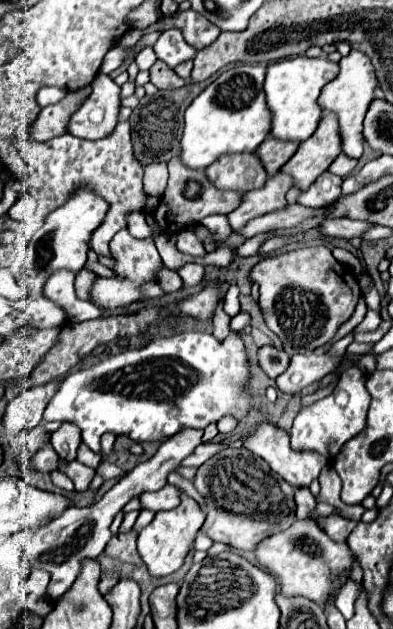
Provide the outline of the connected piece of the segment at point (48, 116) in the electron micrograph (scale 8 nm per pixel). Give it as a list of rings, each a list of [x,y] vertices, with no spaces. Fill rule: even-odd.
[[[91,87],[81,91],[69,91],[59,105],[42,108],[33,127],[29,129],[30,136],[36,141],[48,141],[59,133],[67,133],[65,125],[69,117],[79,109],[83,103],[83,97],[89,93],[91,93]]]

